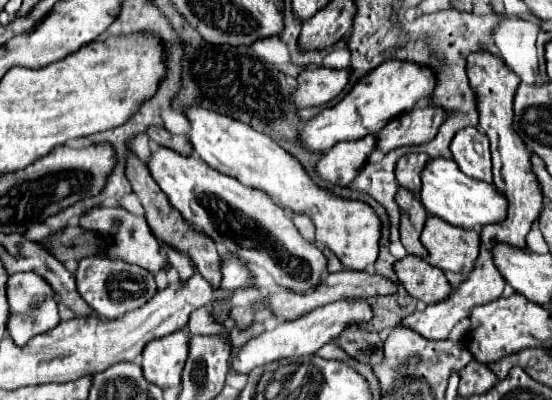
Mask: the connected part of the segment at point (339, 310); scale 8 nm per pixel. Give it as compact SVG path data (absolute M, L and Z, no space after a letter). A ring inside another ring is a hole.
M339 299L339 301L335 301L335 303L317 307L315 311L311 311L311 313L307 313L307 315L301 315L301 317L295 319L295 321L279 323L275 329L265 331L263 335L251 339L251 341L239 351L239 355L233 359L233 367L235 367L239 373L249 373L249 371L253 371L255 367L265 365L265 363L269 363L269 361L285 359L285 357L313 355L313 353L317 353L323 345L335 341L335 339L345 331L345 327L355 327L355 325L367 323L371 317L373 317L373 307L371 307L367 301L361 301L361 299L355 299L355 301Z

